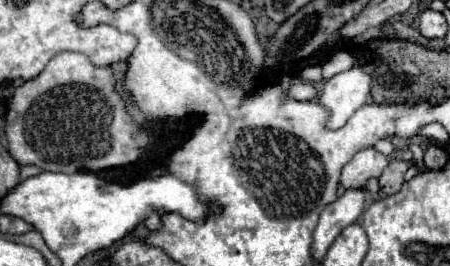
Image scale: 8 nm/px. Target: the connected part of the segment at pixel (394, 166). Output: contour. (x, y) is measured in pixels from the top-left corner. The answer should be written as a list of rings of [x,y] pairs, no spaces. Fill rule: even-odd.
[[[390,160],[386,170],[382,172],[380,176],[380,190],[386,194],[386,196],[392,196],[396,194],[402,184],[404,184],[404,172],[412,166],[414,162],[404,162],[404,160]]]

